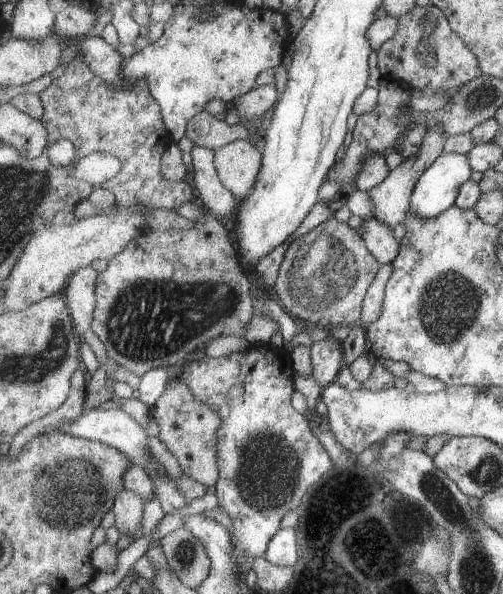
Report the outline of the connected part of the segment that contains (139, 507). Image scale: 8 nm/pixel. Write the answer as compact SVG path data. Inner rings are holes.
M131 490L119 492L113 505L116 515L116 529L122 535L133 535L144 520L146 501L140 494Z

